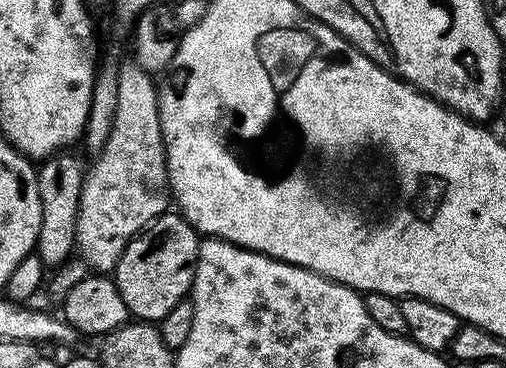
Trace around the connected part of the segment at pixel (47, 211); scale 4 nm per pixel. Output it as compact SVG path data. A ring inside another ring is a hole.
M60 152L47 159L39 167L36 176L38 192L41 193L42 222L35 253L39 254L48 268L55 268L69 261L76 250L76 221L86 170L83 165L80 167L80 162L74 155L68 153L72 152Z

